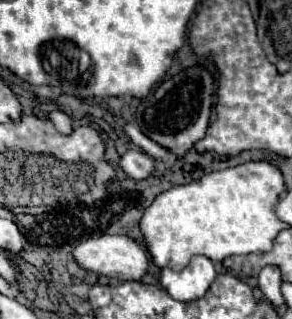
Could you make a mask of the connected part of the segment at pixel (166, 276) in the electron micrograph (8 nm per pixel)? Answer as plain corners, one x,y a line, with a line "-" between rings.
193,256
191,264
185,266
181,272
175,270
161,270
161,286
169,292
171,298
187,302
203,298
209,290
211,282
215,280
217,272
213,268
213,262
205,256

